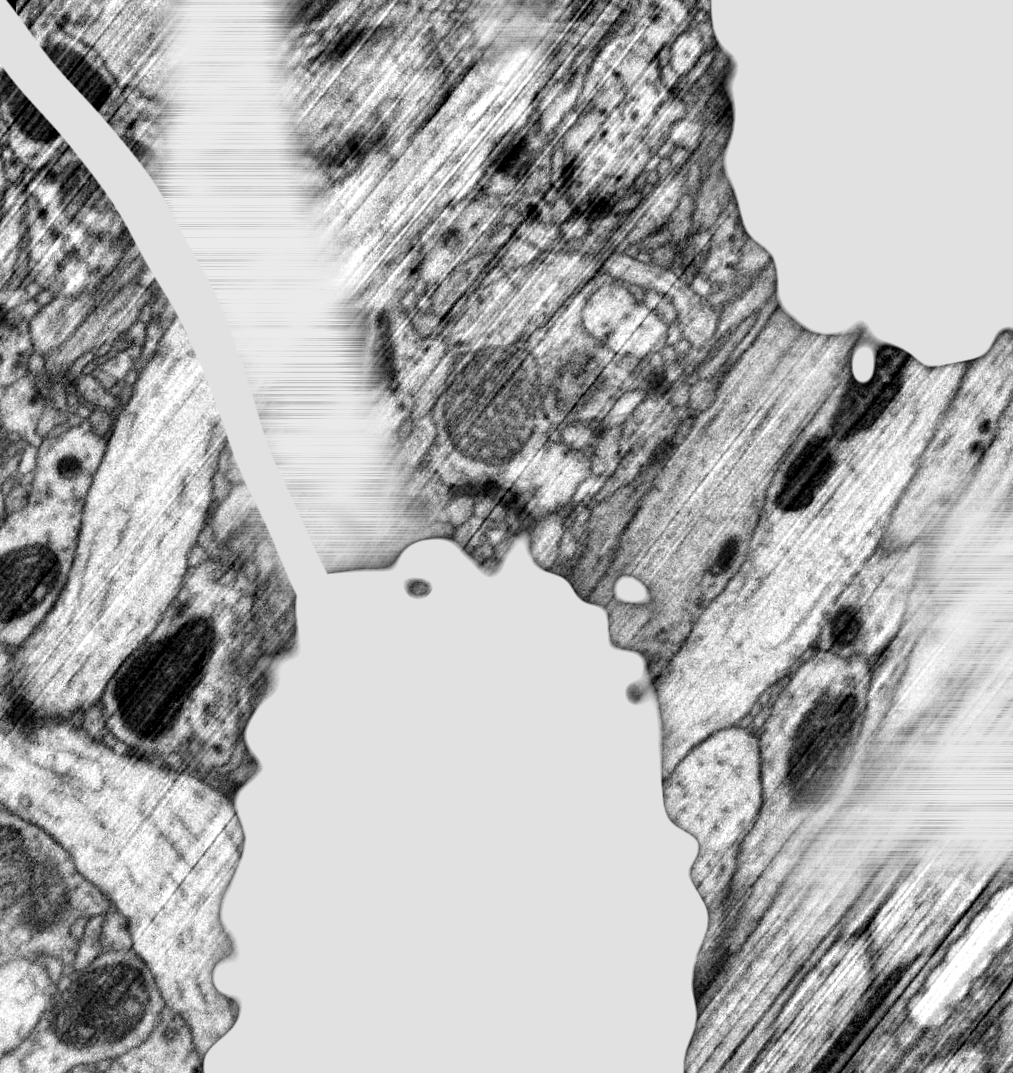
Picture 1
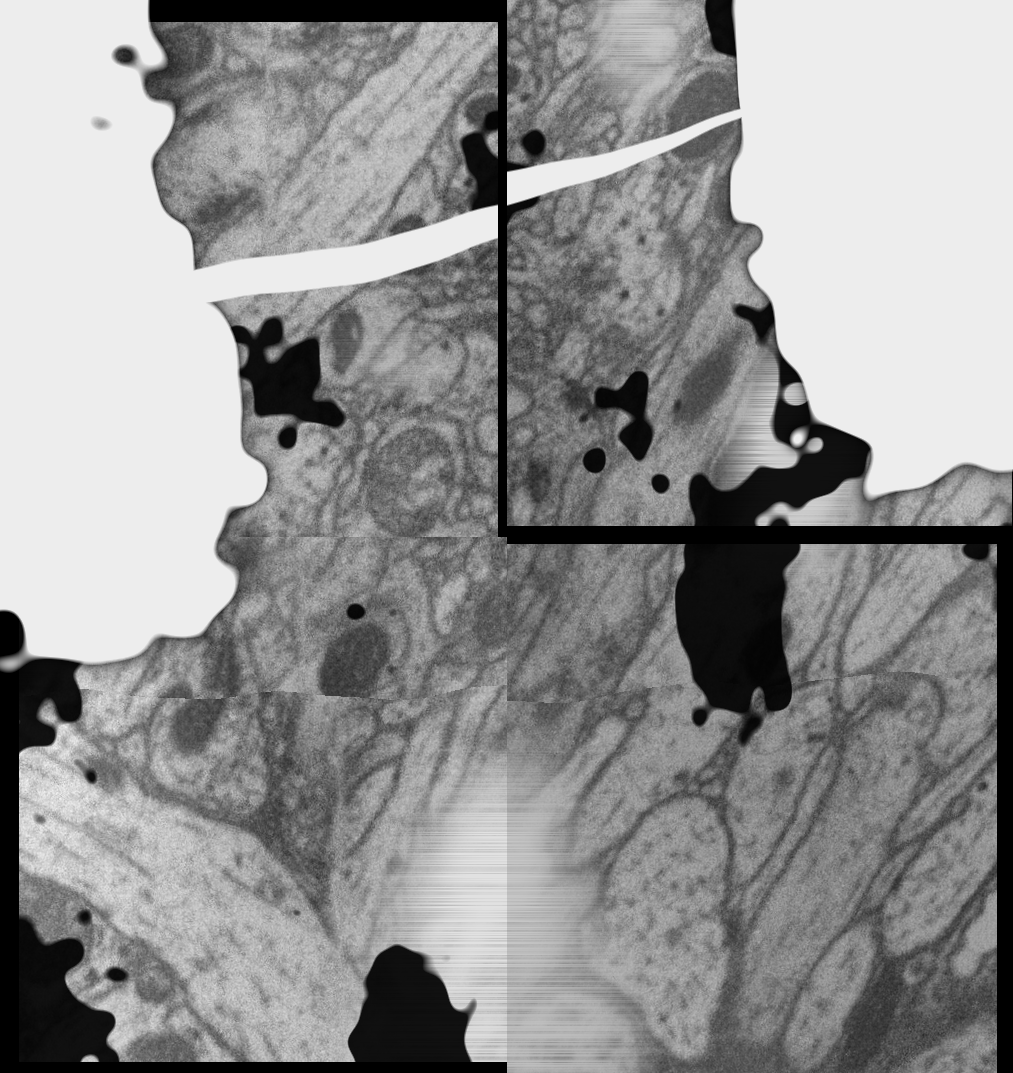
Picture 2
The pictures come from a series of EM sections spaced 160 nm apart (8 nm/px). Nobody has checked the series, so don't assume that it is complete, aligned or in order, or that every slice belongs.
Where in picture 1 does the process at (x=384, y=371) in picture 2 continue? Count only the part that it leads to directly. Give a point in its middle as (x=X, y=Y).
(x=463, y=282)

